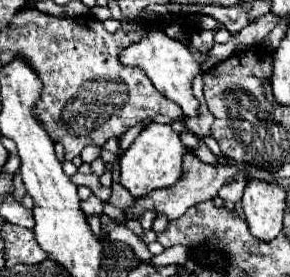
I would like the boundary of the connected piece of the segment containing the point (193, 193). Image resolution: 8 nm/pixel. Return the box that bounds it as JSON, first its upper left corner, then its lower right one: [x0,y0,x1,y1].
[122,153,246,221]

